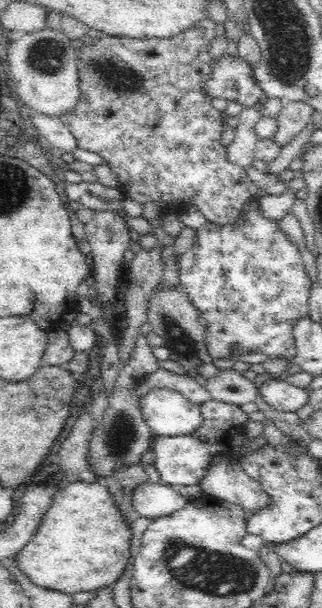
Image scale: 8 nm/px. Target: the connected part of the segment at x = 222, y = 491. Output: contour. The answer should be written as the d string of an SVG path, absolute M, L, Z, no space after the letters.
M215 456L213 462L211 462L210 468L204 477L204 480L199 484L202 492L211 495L214 498L225 500L231 504L237 504L243 508L246 514L246 520L249 520L253 516L253 512L269 506L271 497L267 492L262 490L262 486L259 482L252 480L239 465L237 460L227 458L226 456Z

